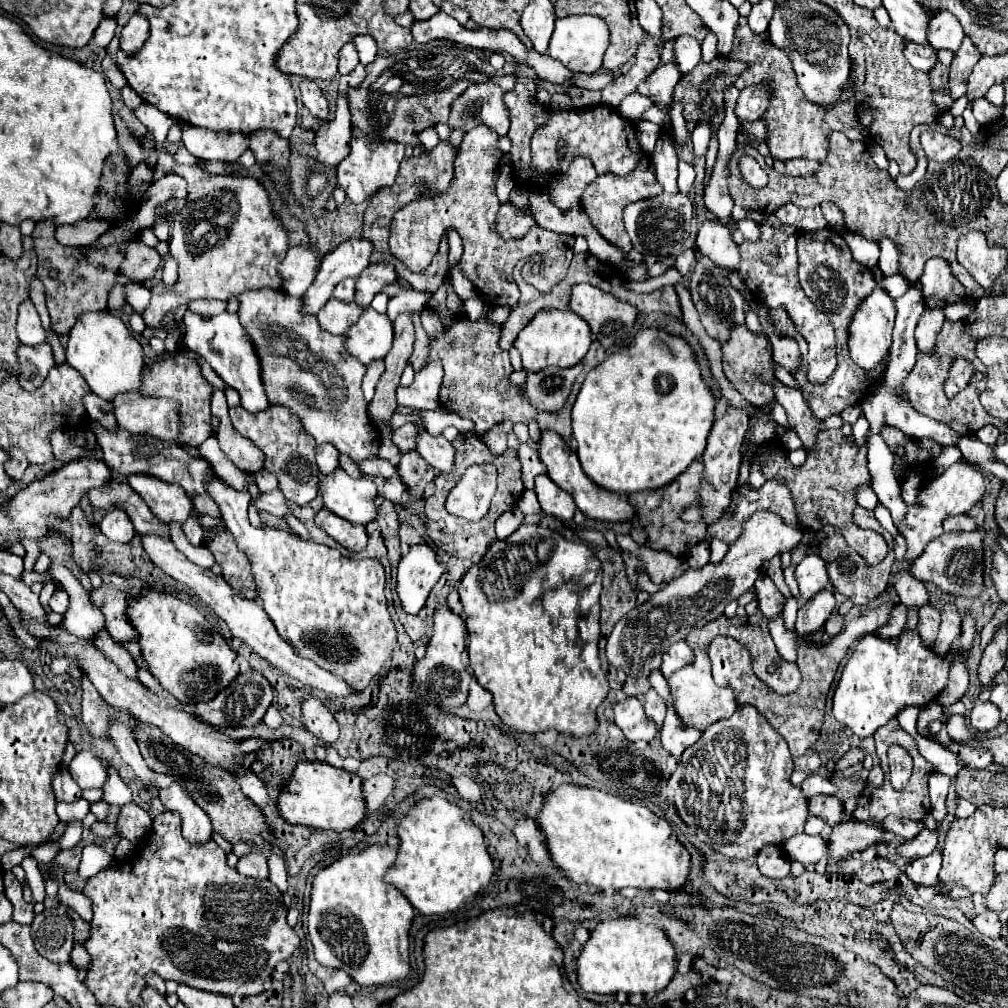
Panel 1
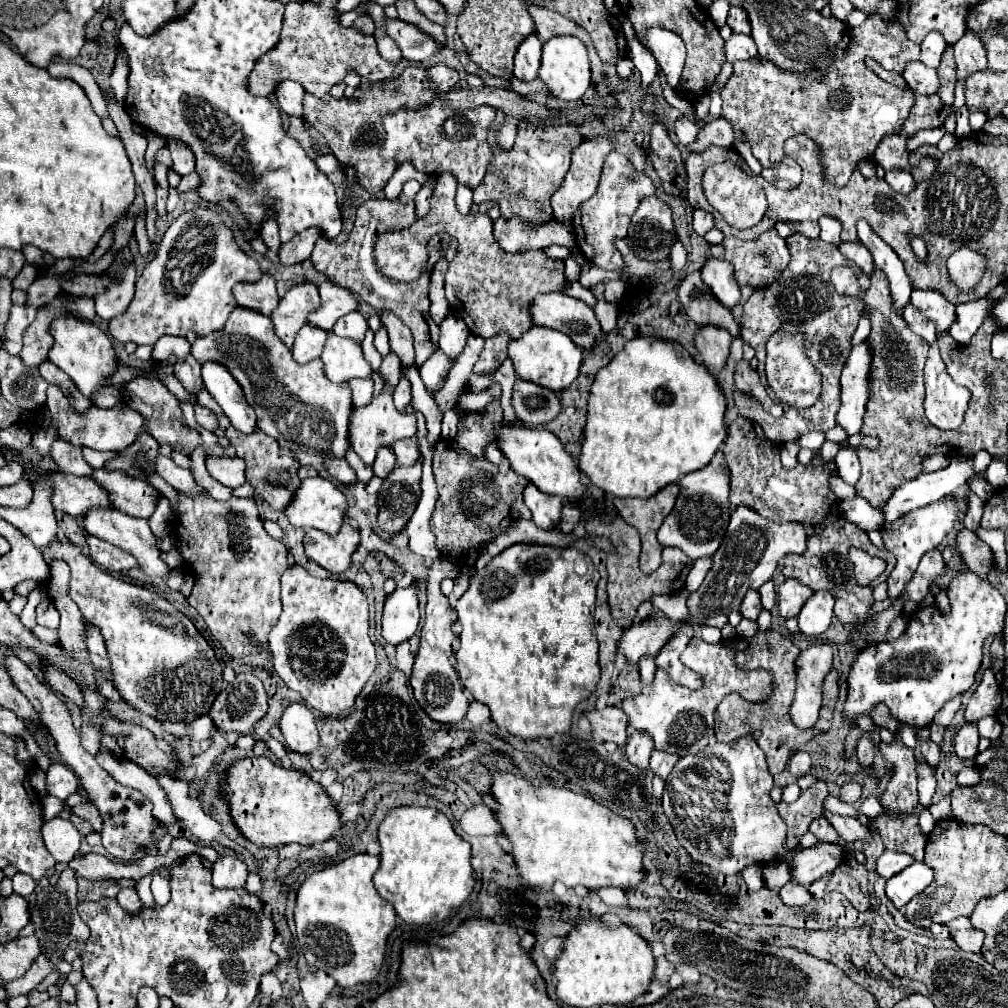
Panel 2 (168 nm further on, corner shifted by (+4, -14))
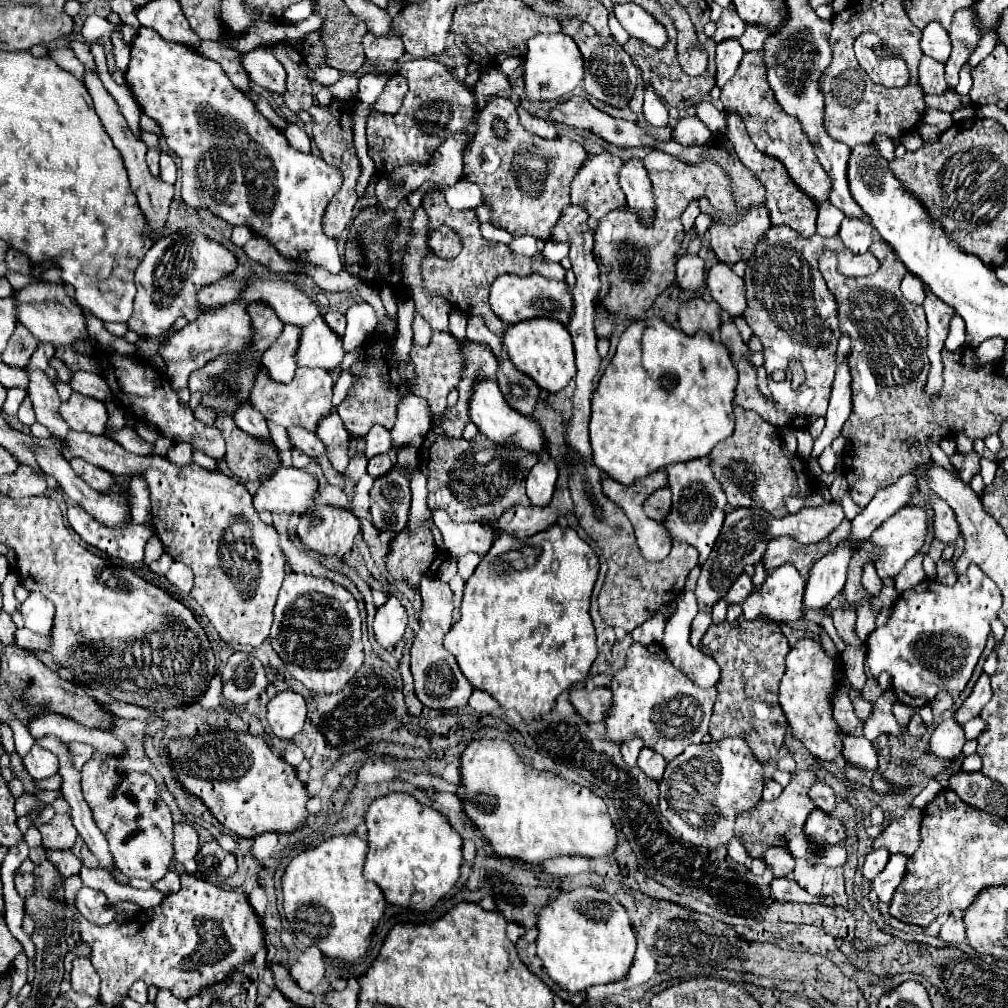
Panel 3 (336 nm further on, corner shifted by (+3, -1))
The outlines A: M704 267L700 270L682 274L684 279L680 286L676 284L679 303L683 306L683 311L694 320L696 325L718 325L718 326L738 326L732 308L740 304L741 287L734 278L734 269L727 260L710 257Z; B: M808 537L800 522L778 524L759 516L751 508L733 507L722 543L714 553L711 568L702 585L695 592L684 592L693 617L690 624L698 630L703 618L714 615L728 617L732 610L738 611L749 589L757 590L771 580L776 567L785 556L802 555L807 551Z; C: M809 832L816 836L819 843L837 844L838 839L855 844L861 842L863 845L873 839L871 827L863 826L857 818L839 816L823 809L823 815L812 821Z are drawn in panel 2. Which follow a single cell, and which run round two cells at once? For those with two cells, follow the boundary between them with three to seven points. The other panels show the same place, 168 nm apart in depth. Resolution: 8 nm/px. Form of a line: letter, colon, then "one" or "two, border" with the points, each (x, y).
A: two, border (701, 271), (701, 280), (708, 290), (719, 303), (730, 310)
B: one
C: two, border (823, 815), (831, 827), (840, 838)

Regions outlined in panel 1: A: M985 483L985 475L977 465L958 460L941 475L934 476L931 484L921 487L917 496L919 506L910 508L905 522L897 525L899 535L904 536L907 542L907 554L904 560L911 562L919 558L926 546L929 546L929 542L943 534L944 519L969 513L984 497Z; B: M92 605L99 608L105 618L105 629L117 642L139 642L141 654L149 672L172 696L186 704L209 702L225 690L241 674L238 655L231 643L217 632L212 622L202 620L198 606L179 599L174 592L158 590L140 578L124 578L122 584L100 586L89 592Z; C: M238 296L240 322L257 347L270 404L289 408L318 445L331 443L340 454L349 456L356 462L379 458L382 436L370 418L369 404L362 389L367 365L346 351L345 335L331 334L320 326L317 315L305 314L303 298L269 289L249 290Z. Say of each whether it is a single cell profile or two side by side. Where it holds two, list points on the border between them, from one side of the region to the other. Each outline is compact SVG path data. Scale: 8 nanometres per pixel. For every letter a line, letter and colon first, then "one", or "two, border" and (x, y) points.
A: one
B: two, border (158, 591), (141, 592), (130, 603), (125, 612), (137, 631), (139, 641)
C: one

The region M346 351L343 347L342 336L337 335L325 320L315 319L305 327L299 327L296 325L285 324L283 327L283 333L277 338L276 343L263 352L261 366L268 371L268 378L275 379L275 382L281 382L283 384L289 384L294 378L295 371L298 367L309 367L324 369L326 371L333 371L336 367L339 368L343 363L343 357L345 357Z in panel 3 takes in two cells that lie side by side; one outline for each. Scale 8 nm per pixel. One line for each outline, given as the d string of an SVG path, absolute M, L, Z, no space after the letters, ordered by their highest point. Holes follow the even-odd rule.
M322 318L302 327L296 350L298 367L333 371L343 363L345 354L342 336L337 335Z
M285 324L283 327L283 333L277 338L276 343L263 352L261 366L268 371L268 378L275 379L275 382L281 382L283 384L289 384L294 378L296 369L298 368L296 363L296 350L299 347L300 332L302 328L296 325Z

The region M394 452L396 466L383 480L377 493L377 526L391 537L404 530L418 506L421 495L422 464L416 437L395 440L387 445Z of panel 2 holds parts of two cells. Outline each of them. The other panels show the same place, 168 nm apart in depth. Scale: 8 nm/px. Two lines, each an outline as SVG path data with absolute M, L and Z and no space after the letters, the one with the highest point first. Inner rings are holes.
M416 437L395 440L386 447L394 452L397 466L415 464L415 461L421 460Z
M421 460L415 461L415 464L406 466L395 466L392 472L383 480L382 486L377 493L377 526L389 534L391 537L399 534L404 530L406 524L412 517L418 506L421 495L421 476L422 464Z

